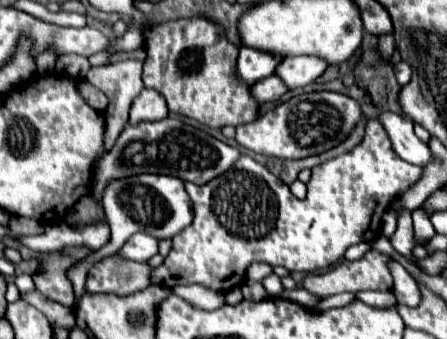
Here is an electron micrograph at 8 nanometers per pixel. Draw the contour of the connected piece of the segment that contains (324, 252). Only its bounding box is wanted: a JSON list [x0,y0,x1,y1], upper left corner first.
[150,119,422,293]

